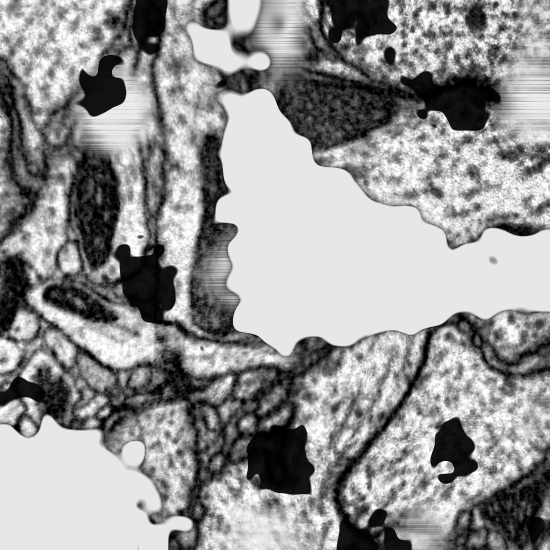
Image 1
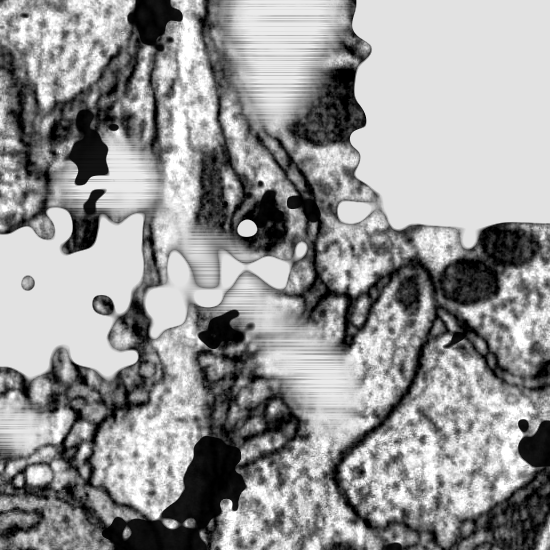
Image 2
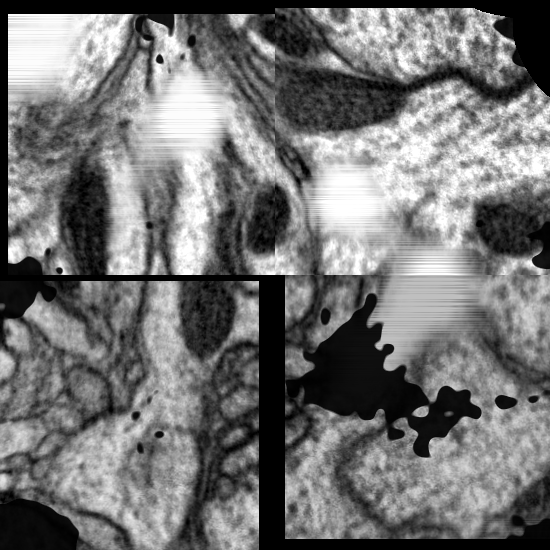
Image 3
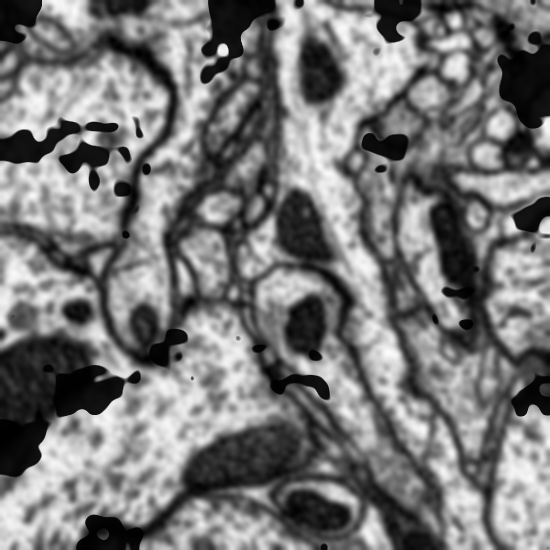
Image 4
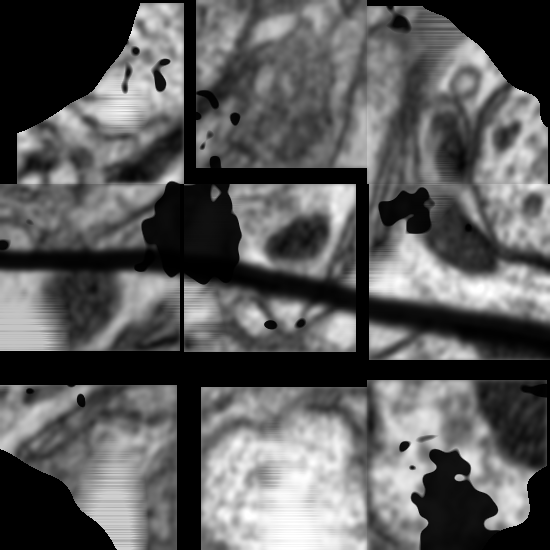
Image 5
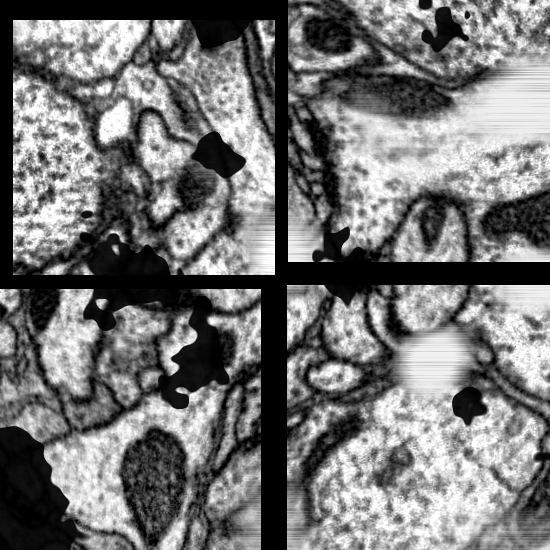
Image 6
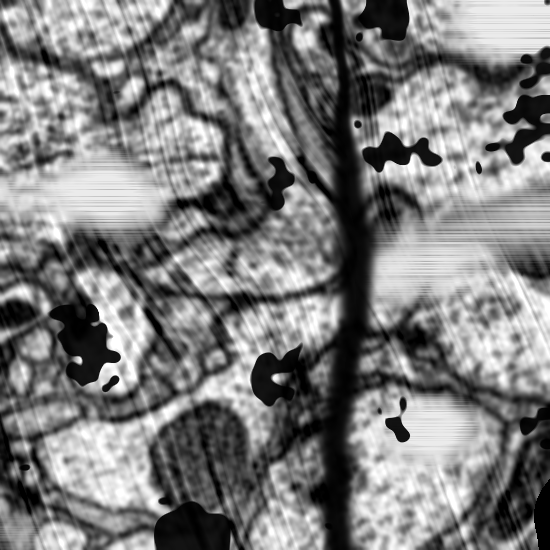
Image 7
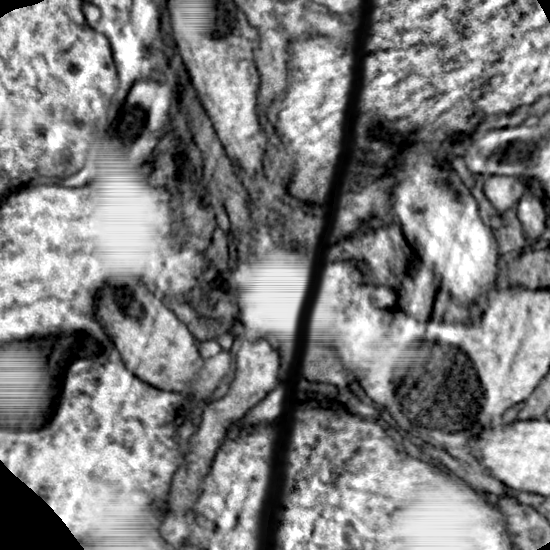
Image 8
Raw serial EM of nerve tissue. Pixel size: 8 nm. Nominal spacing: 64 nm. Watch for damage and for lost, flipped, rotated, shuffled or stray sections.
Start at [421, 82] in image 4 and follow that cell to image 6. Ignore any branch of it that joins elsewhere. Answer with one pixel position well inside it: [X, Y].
[41, 423]

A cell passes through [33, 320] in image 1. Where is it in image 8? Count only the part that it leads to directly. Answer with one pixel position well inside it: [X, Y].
[505, 194]

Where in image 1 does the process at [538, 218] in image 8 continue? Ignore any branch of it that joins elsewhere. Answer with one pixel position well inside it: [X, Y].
[5, 355]

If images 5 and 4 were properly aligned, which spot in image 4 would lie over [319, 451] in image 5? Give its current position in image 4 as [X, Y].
[98, 200]

